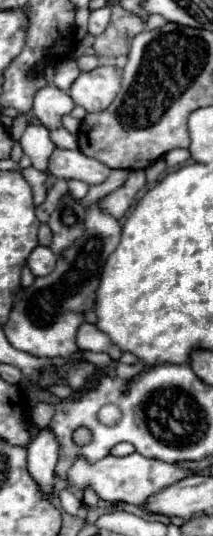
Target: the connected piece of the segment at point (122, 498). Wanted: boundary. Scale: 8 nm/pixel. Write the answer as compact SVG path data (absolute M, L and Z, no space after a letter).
M134 452L130 456L124 458L116 458L116 456L106 456L96 464L88 464L82 458L76 458L72 468L68 470L68 482L74 488L94 488L94 492L106 500L106 502L128 502L128 504L136 504L142 506L148 502L150 496L158 494L160 490L180 482L186 476L196 474L194 470L188 470L180 464L168 464L162 460L154 460L154 458L144 458L142 454Z

